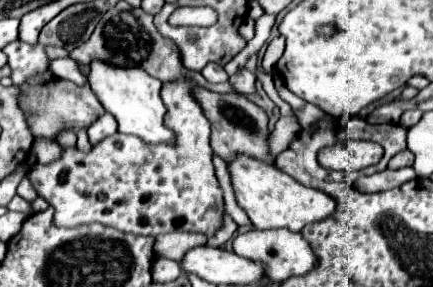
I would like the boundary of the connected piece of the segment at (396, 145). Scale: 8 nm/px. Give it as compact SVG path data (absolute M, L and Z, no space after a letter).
M366 123L366 139L370 141L376 141L384 147L384 157L380 163L368 167L370 175L372 173L378 173L378 171L384 171L388 161L398 153L398 151L404 151L406 149L406 127L398 125L398 123L382 123L382 125L370 125Z

